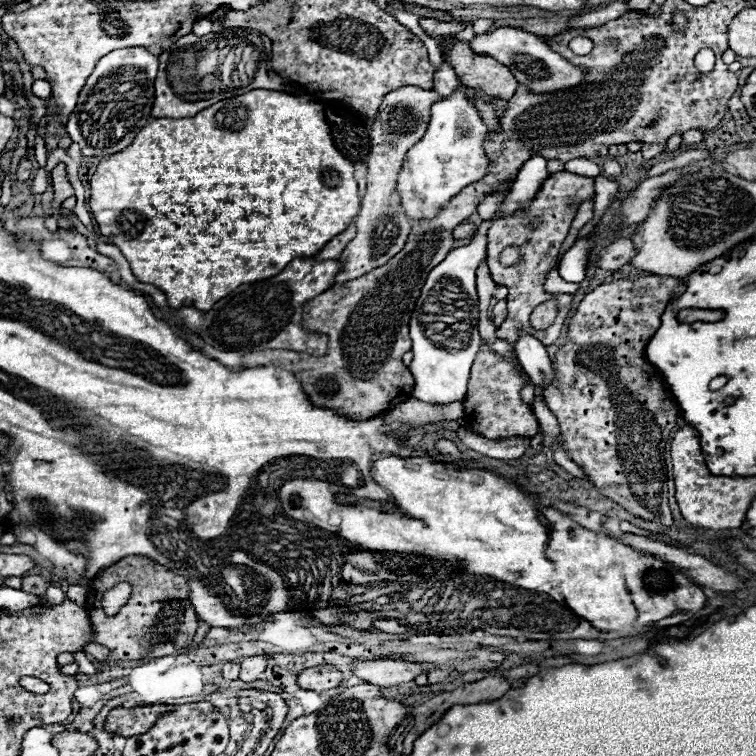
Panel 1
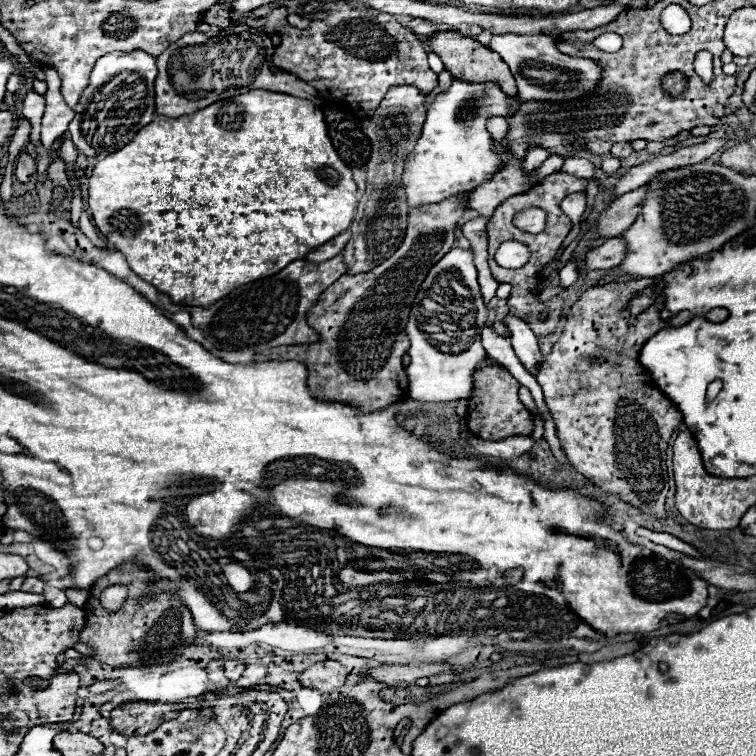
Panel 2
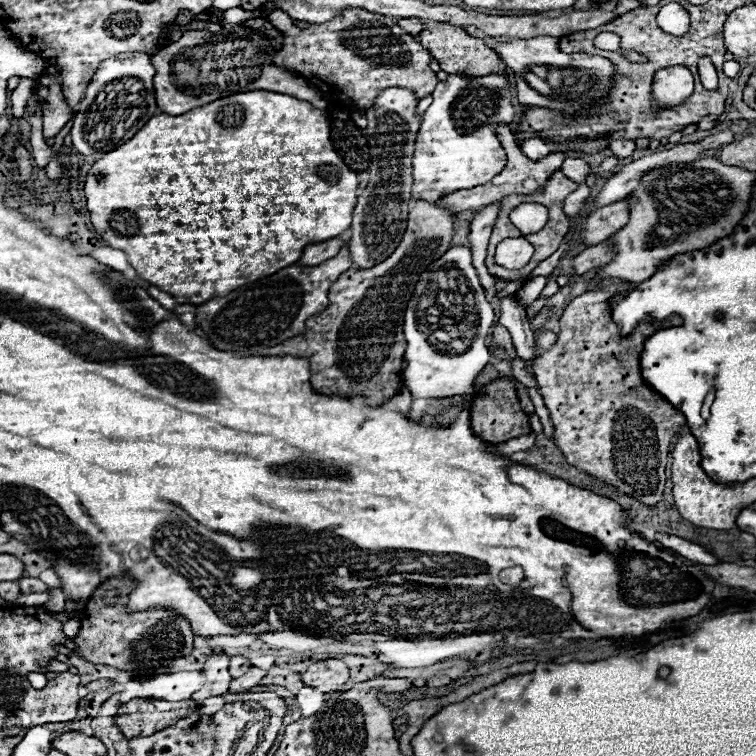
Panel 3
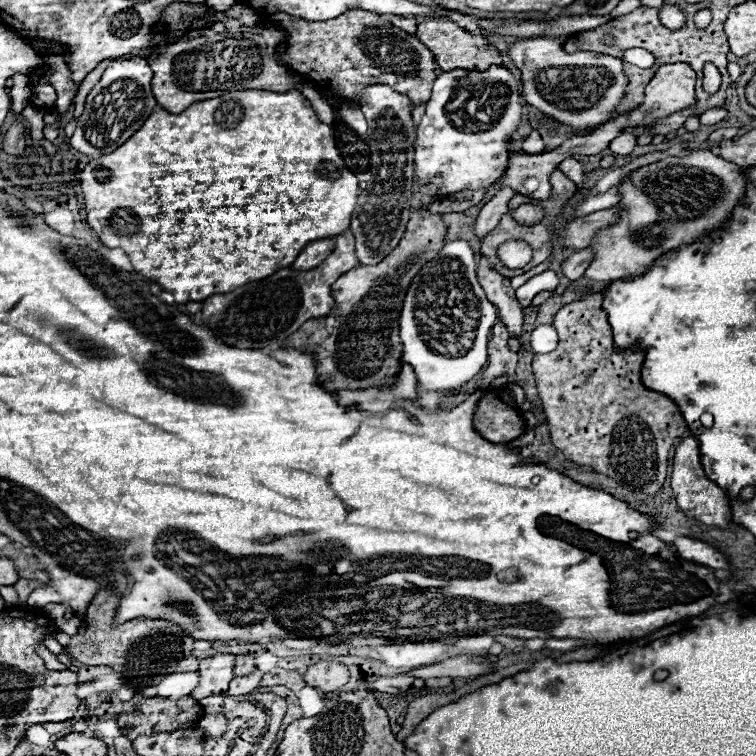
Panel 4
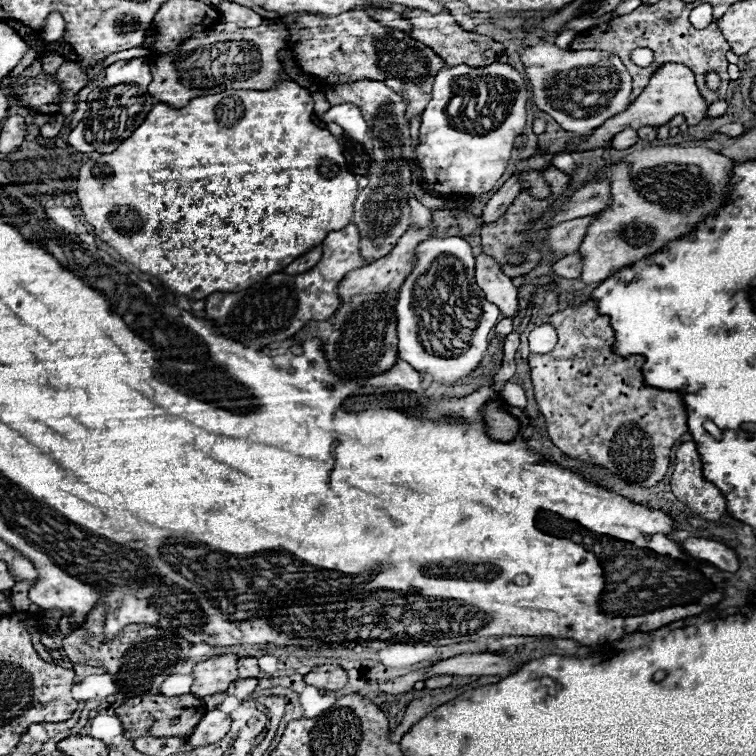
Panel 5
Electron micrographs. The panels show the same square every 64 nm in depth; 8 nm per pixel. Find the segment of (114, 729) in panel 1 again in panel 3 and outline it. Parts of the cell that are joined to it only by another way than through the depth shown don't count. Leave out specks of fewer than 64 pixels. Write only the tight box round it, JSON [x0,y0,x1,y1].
[114,698,198,738]

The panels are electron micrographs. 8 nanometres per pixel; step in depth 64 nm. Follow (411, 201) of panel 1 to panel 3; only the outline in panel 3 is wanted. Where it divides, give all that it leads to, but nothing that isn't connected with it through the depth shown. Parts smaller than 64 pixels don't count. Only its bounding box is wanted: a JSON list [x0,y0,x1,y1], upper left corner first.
[410,74,516,202]

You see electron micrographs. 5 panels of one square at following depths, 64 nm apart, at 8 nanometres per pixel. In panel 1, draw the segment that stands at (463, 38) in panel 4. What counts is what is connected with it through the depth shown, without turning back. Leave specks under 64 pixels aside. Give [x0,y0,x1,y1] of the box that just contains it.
[444,40,516,100]

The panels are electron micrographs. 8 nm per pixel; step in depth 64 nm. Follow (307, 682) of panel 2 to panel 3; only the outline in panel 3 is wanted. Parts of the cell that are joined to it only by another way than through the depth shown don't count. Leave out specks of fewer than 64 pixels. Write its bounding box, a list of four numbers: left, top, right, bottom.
[302,660,348,692]

